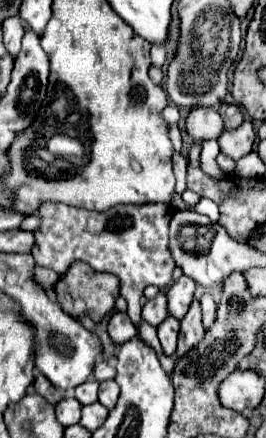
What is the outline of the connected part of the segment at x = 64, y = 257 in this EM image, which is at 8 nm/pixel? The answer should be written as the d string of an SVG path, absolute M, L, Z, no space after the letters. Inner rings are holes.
M45 203L39 207L41 225L35 231L31 255L35 263L55 273L65 273L73 261L85 261L95 271L107 271L119 277L121 295L127 299L127 315L137 325L141 317L141 297L147 285L171 285L175 263L167 249L167 227L171 207L165 203L115 205L103 213L67 207L63 203Z

